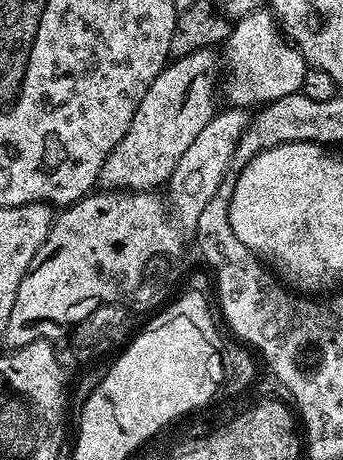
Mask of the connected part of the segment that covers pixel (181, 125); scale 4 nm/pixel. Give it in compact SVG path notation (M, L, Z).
M214 48L193 51L184 57L174 58L153 79L149 91L145 91L145 99L137 107L137 115L133 115L133 123L129 123L129 131L113 147L109 159L99 172L98 184L107 191L155 191L166 186L170 181L177 163L181 163L181 155L189 151L193 139L205 131L205 127L215 118L217 106L215 106L215 76L220 76L221 61L215 58Z

